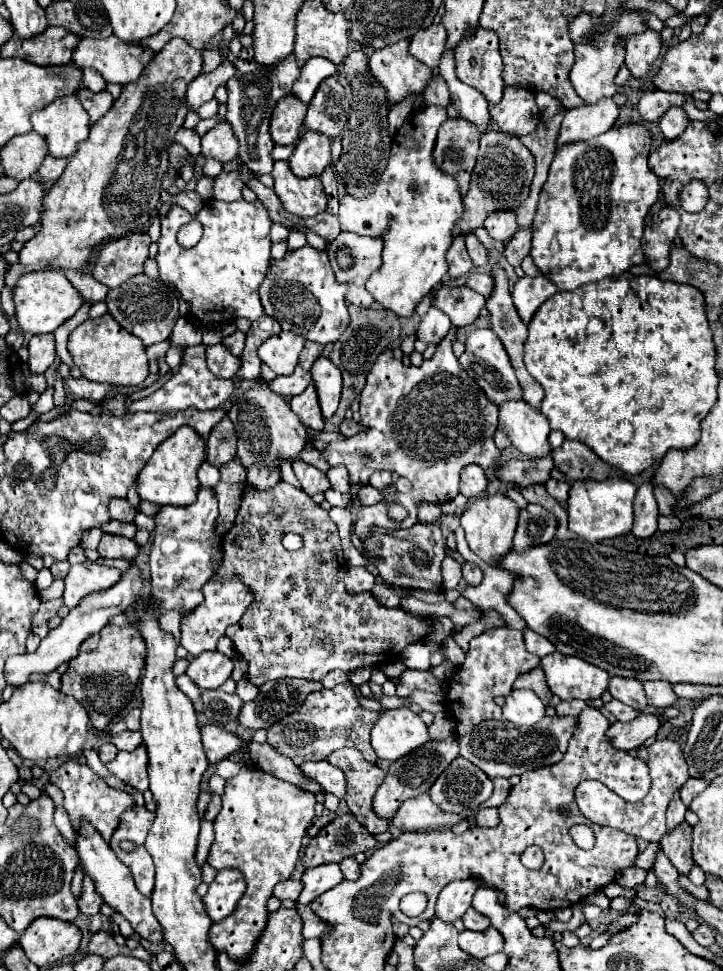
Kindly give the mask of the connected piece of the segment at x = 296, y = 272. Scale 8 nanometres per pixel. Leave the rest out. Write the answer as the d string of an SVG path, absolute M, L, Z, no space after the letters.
M306 245L270 265L270 273L260 285L260 299L264 313L274 317L284 331L292 331L304 339L328 345L336 343L350 325L350 315L344 301L346 291L348 285L336 283L326 253Z

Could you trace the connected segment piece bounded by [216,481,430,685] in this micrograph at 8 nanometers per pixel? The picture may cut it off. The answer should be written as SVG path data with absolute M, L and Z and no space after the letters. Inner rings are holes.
M280 481L270 491L258 491L252 487L244 489L242 503L234 527L222 537L224 559L216 571L218 581L228 581L240 575L242 581L256 595L252 609L244 617L226 629L226 635L234 641L236 651L248 661L248 679L254 685L262 685L268 679L280 677L300 677L308 681L322 681L322 677L334 669L346 673L360 667L378 667L382 663L398 659L408 643L426 637L430 621L410 615L404 609L382 607L372 593L350 595L344 587L344 555L340 547L338 527L330 519L328 511L312 501L304 491ZM286 533L298 533L304 539L300 551L286 551L282 547L282 537Z

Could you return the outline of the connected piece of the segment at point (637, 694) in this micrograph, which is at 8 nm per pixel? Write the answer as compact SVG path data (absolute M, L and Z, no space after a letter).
M612 677L608 691L614 699L634 707L634 709L644 709L648 705L648 699L644 695L644 685L636 679L626 679L626 677Z

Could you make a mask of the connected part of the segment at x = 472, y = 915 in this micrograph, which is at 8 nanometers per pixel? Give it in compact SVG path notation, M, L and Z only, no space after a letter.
M468 909L468 911L466 911L466 917L462 917L462 921L464 921L464 919L466 919L466 929L470 929L470 931L484 931L484 929L490 927L488 917L480 915L480 913L474 911L474 909Z

